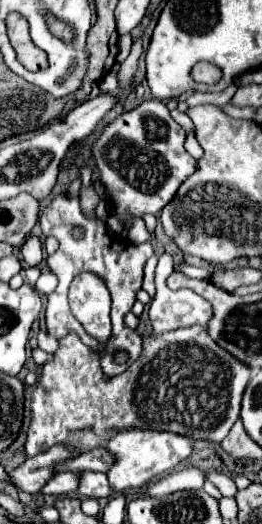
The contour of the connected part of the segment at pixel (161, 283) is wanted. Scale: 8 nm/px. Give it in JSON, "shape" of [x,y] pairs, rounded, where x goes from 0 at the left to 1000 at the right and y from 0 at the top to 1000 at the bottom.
{"shape":[[[622,483],[607,490],[592,519],[595,559],[569,590],[569,609],[592,635],[752,616],[790,620],[813,609],[813,582],[790,571],[721,552],[653,555],[637,548],[634,532],[645,519],[664,517],[660,508],[653,487]]]}

